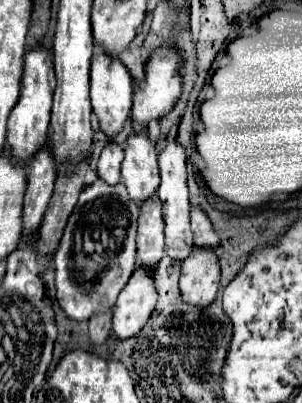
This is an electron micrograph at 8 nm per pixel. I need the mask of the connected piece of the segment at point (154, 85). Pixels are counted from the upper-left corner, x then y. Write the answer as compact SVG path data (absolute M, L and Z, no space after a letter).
M161 47L155 49L143 75L143 85L135 83L135 97L133 97L133 131L141 131L149 125L151 119L163 117L179 99L181 95L181 79L179 79L179 57L175 55L175 49Z

